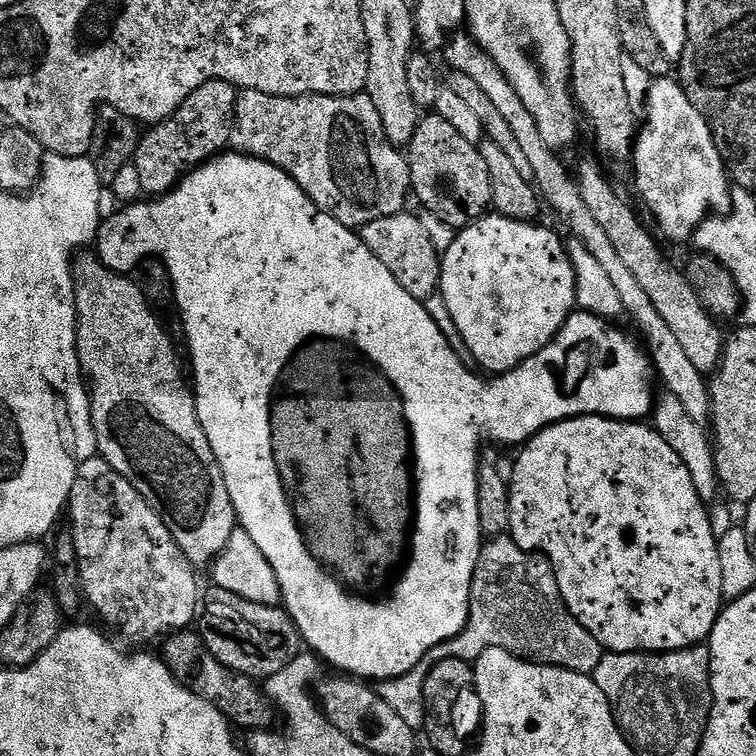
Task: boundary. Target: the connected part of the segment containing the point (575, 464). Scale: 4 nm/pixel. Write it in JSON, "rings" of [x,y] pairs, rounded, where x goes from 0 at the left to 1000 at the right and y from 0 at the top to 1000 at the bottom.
{"rings":[[[758,550],[754,556],[739,556],[726,566],[718,566],[697,587],[687,594],[688,604],[675,624],[672,652],[675,653],[675,708],[693,730],[724,735],[735,755],[741,784],[746,799],[759,817],[804,862],[896,862],[903,857],[930,853],[942,840],[942,829],[959,798],[955,786],[955,743],[950,710],[942,705],[942,685],[933,663],[927,661],[913,632],[913,622],[881,590],[866,566],[852,558],[812,556],[802,550]]]}

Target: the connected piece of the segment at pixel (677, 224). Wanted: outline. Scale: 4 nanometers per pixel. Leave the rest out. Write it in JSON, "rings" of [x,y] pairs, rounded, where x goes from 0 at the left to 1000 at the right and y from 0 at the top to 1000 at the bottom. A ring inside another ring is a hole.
{"rings":[[[864,104],[858,114],[854,142],[857,140],[857,165],[845,171],[839,187],[839,218],[841,217],[841,249],[868,295],[868,302],[884,317],[917,316],[927,294],[939,283],[958,283],[970,274],[970,245],[966,242],[958,210],[947,197],[939,167],[929,156],[925,146],[907,130],[903,116],[893,104]]]}

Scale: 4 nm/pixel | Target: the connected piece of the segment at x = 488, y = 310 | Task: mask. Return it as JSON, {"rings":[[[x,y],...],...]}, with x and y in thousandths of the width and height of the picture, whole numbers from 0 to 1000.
{"rings":[[[643,283],[636,291],[628,291],[618,302],[604,306],[595,331],[585,335],[582,347],[582,380],[579,390],[590,399],[590,410],[595,410],[595,421],[601,421],[601,431],[611,442],[615,458],[619,459],[619,471],[630,475],[646,495],[665,495],[676,492],[690,479],[696,479],[706,468],[718,463],[726,452],[741,439],[741,433],[751,425],[762,407],[762,369],[759,368],[759,352],[751,340],[751,329],[747,319],[741,319],[725,302],[708,302],[708,295],[696,291],[676,291],[672,286],[660,283]]]}

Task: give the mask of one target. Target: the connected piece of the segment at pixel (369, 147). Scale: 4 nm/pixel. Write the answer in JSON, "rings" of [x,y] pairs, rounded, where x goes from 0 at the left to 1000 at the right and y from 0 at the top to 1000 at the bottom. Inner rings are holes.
{"rings":[[[324,116],[312,130],[312,155],[307,163],[307,184],[304,190],[311,200],[321,205],[335,206],[336,209],[351,212],[362,220],[368,220],[394,243],[399,253],[427,280],[435,280],[442,290],[467,304],[475,304],[481,298],[495,294],[500,288],[516,288],[521,283],[536,279],[538,270],[534,269],[538,267],[540,259],[542,265],[545,231],[540,224],[540,208],[530,197],[524,196],[513,187],[511,172],[505,172],[505,156],[500,151],[500,146],[495,146],[495,135],[484,124],[474,127],[358,127],[357,124],[347,124],[341,119]]]}

